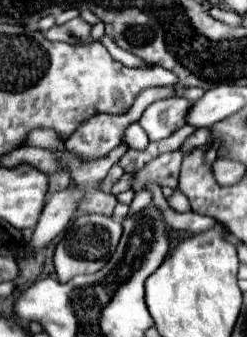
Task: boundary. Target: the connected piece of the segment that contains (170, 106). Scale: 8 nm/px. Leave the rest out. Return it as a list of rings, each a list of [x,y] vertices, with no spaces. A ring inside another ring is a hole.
[[[170,97],[160,99],[148,105],[148,109],[140,117],[140,125],[146,131],[150,141],[160,141],[172,135],[178,127],[186,125],[186,115],[190,111],[190,105],[194,107],[194,101],[186,97]]]

